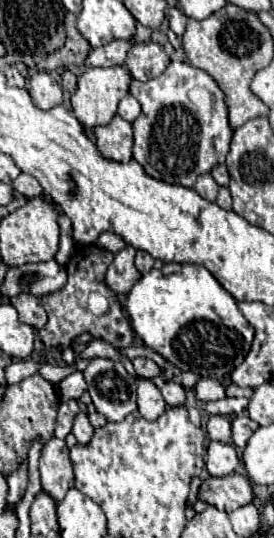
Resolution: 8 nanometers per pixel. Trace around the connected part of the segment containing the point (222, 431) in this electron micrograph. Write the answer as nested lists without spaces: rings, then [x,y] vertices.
[[[213,415],[207,421],[207,433],[215,441],[229,443],[231,441],[231,421],[227,417],[223,417],[223,415]]]

